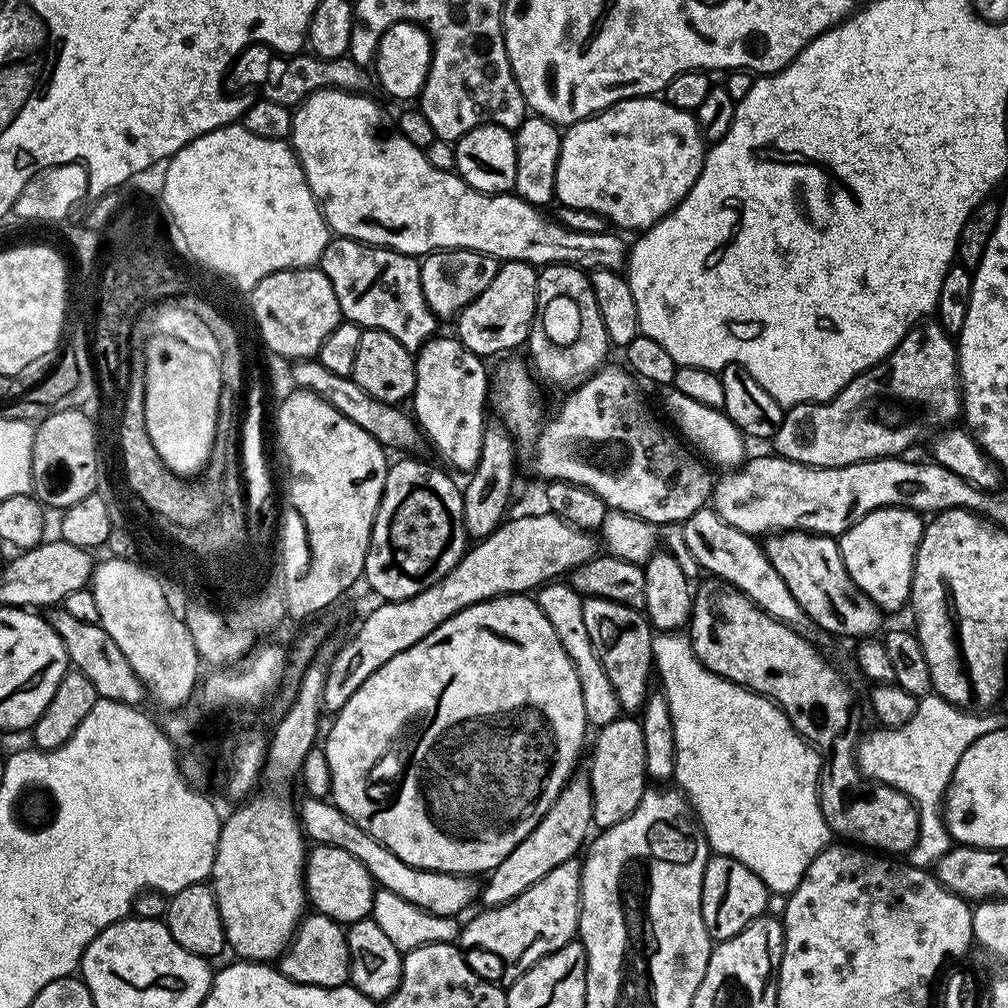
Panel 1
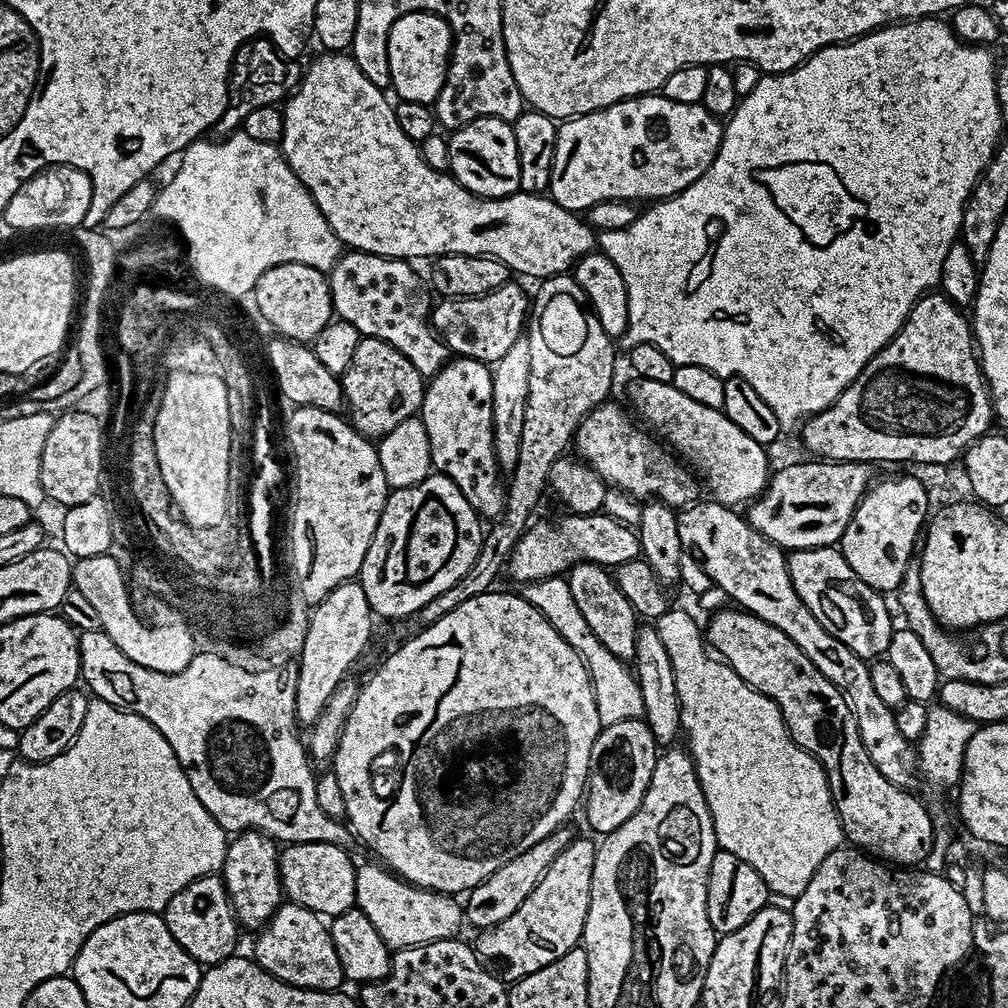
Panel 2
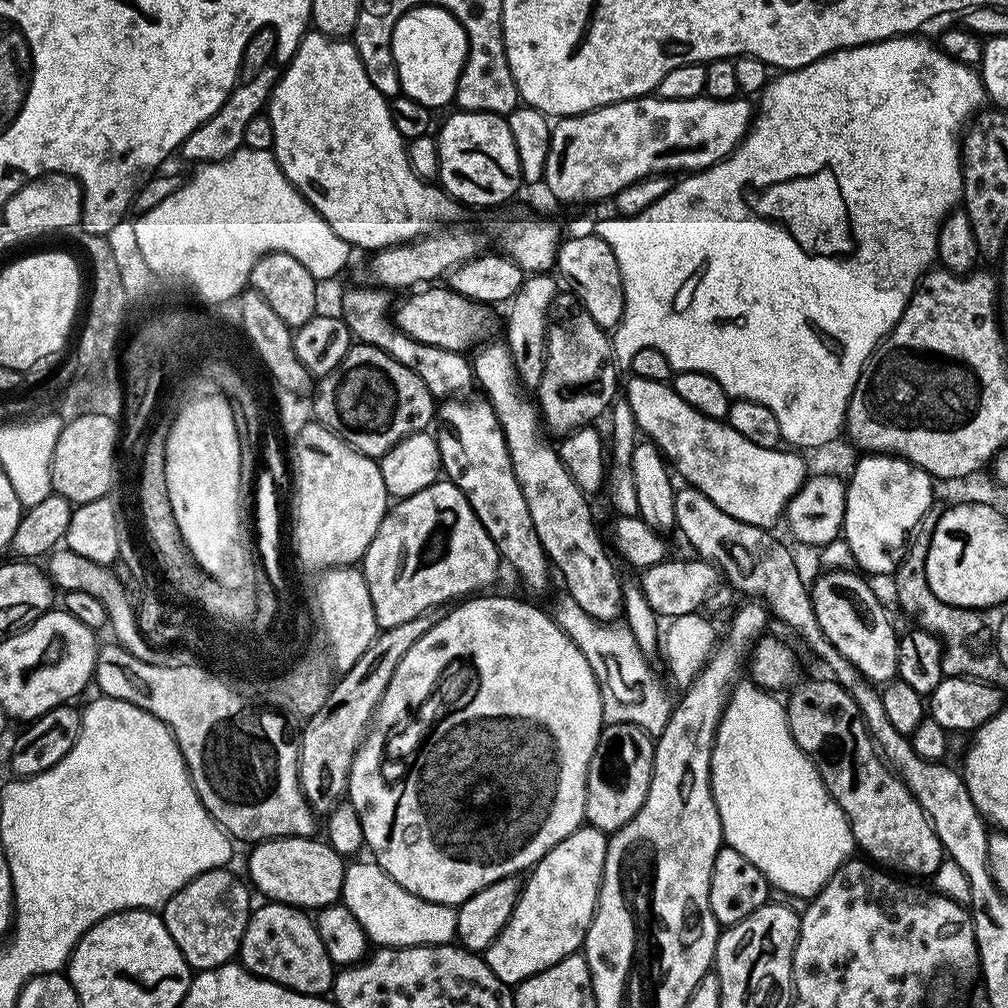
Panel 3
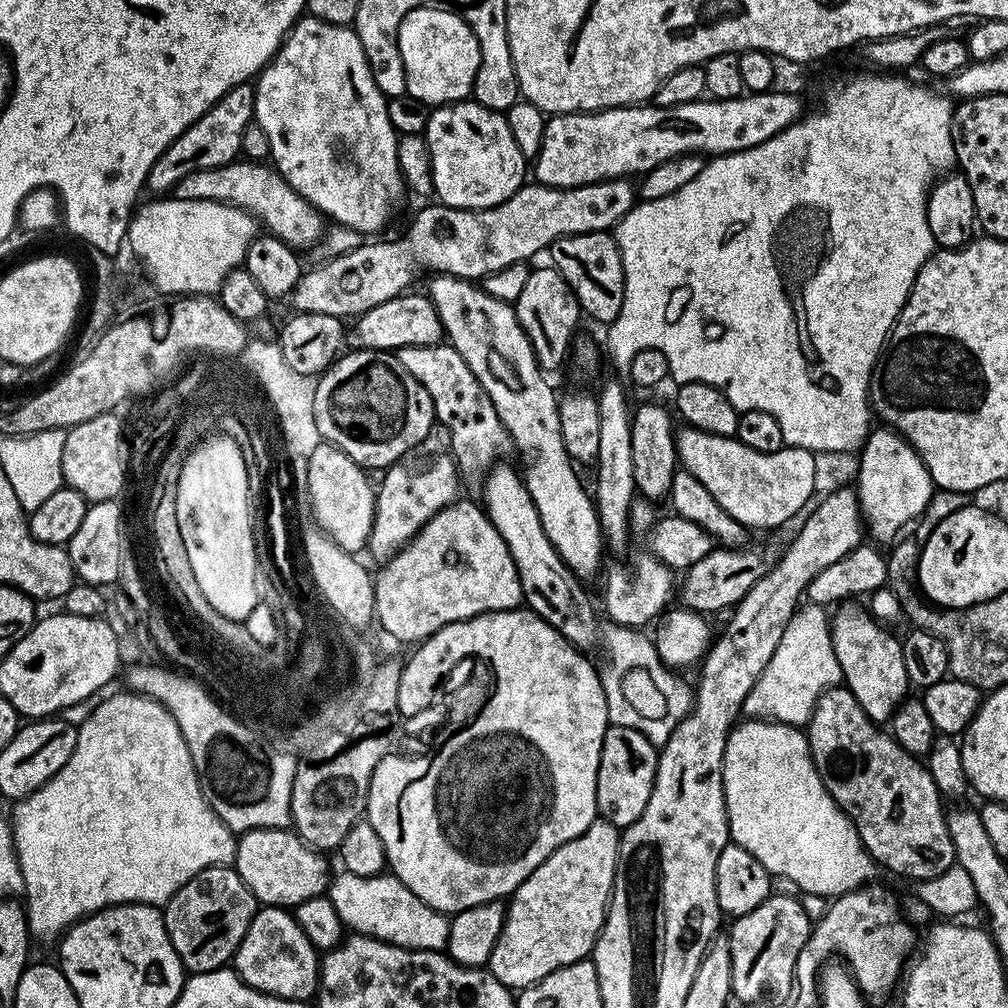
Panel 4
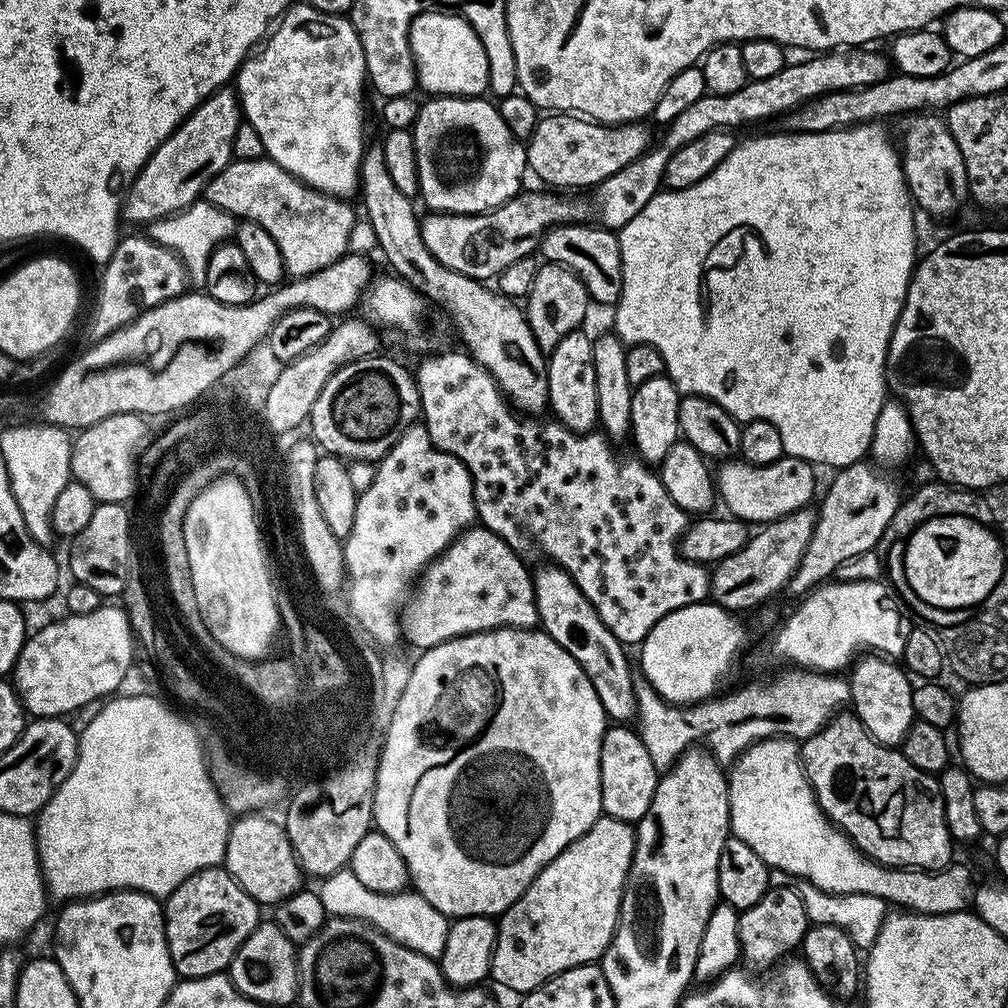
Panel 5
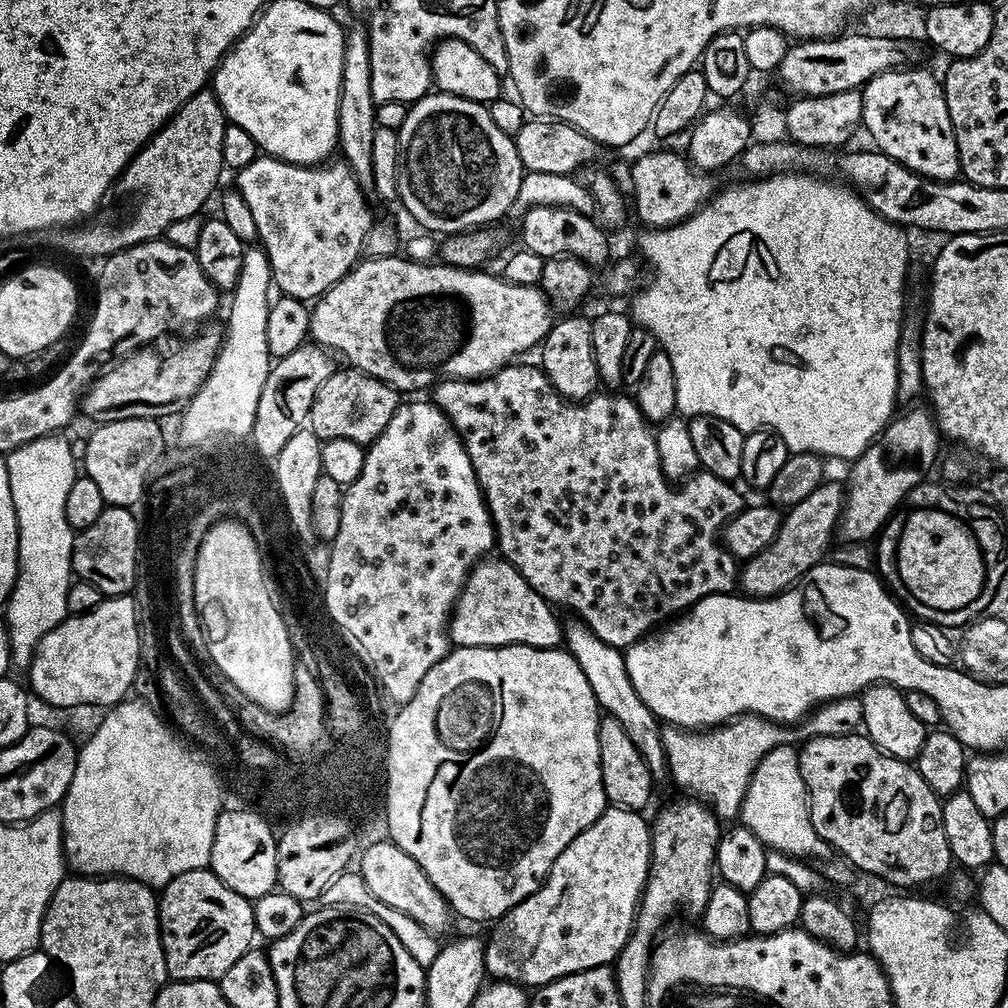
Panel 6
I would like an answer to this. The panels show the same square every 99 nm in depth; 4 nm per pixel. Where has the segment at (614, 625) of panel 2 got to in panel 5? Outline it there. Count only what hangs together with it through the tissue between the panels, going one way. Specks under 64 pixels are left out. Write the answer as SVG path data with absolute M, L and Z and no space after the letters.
M365 147L364 157L360 163L358 196L359 199L364 199L363 215L370 222L370 226L374 226L376 247L379 255L382 254L388 259L389 266L393 268L389 269L399 279L407 282L415 292L424 293L429 300L450 313L451 319L454 321L455 331L458 336L458 331L460 331L460 336L464 339L465 345L463 344L463 347L467 349L472 359L478 361L494 377L496 384L508 397L513 408L524 414L543 413L540 411L545 411L548 408L546 353L538 346L538 342L530 330L525 309L521 305L519 308L516 305L519 303L513 302L509 297L500 295L499 291L493 290L491 287L488 289L488 286L485 286L481 281L463 276L446 266L442 266L442 262L438 262L438 258L434 258L434 254L430 254L430 250L426 250L426 242L422 242L422 234L420 233L421 217L416 216L415 210L412 209L413 197L402 194L402 190L398 190L398 186L394 186L394 182L390 178L390 170L386 170L383 147Z

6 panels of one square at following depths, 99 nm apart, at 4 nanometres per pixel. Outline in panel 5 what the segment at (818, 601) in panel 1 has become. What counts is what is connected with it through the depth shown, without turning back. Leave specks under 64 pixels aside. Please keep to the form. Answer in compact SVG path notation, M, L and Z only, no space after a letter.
M879 654L861 655L851 665L851 672L852 699L850 704L864 729L879 744L903 745L910 726L916 720L916 711L912 705L914 684L909 673L899 663Z

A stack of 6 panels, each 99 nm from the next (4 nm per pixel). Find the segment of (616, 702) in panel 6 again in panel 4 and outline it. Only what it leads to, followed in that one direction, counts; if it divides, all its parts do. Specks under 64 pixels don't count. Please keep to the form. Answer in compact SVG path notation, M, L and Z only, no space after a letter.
M504 462L497 463L489 468L484 477L483 492L482 507L488 513L488 521L496 527L498 534L502 534L514 558L524 591L524 604L550 626L557 628L575 648L589 650L595 644L597 647L598 628L596 632L596 612L592 609L592 600L584 593L585 585L564 565L550 538L546 538L546 530L542 530L538 510L526 490L521 473L507 468Z

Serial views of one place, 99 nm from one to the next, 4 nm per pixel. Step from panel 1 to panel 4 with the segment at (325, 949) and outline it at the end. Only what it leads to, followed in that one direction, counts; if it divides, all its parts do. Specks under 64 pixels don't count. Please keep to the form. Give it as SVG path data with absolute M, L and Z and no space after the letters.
M261 907L250 922L234 957L234 971L254 990L283 1000L311 1001L320 987L322 956L286 908Z

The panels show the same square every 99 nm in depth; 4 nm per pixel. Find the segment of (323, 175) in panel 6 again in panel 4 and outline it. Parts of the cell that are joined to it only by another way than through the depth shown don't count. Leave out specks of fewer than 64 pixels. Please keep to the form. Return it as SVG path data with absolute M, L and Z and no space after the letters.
M243 158L237 159L230 164L223 164L217 168L207 168L206 170L194 170L194 174L186 174L182 182L178 182L174 189L175 199L178 200L216 200L219 204L233 204L236 208L241 208L249 216L255 218L261 225L264 224L269 233L277 236L282 242L286 242L290 247L297 250L312 248L321 243L326 231L325 217L314 205L302 194L295 192L281 177L275 167L264 162L253 162Z

